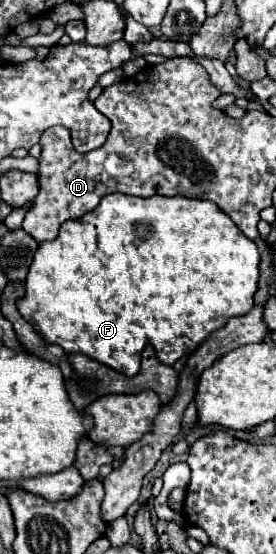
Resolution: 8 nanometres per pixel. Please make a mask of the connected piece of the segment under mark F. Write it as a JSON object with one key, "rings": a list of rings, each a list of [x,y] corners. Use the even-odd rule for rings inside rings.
{"rings":[[[110,193],[106,195],[100,205],[86,213],[84,217],[76,221],[66,221],[60,227],[60,235],[54,241],[42,243],[34,255],[32,269],[28,271],[28,281],[26,281],[26,295],[18,301],[18,311],[20,315],[44,337],[48,343],[60,345],[66,353],[84,353],[120,373],[126,373],[128,377],[136,375],[140,369],[140,357],[146,345],[152,345],[156,351],[156,357],[166,363],[174,365],[180,357],[188,355],[198,347],[198,343],[208,337],[212,331],[220,329],[226,325],[226,321],[234,315],[244,315],[254,307],[254,293],[258,289],[258,263],[260,263],[260,253],[254,241],[246,239],[240,229],[234,225],[234,221],[220,211],[212,201],[202,201],[202,199],[190,199],[184,195],[174,195],[174,197],[164,197],[164,195],[152,195],[148,199],[144,197],[132,197],[124,193]]]}

